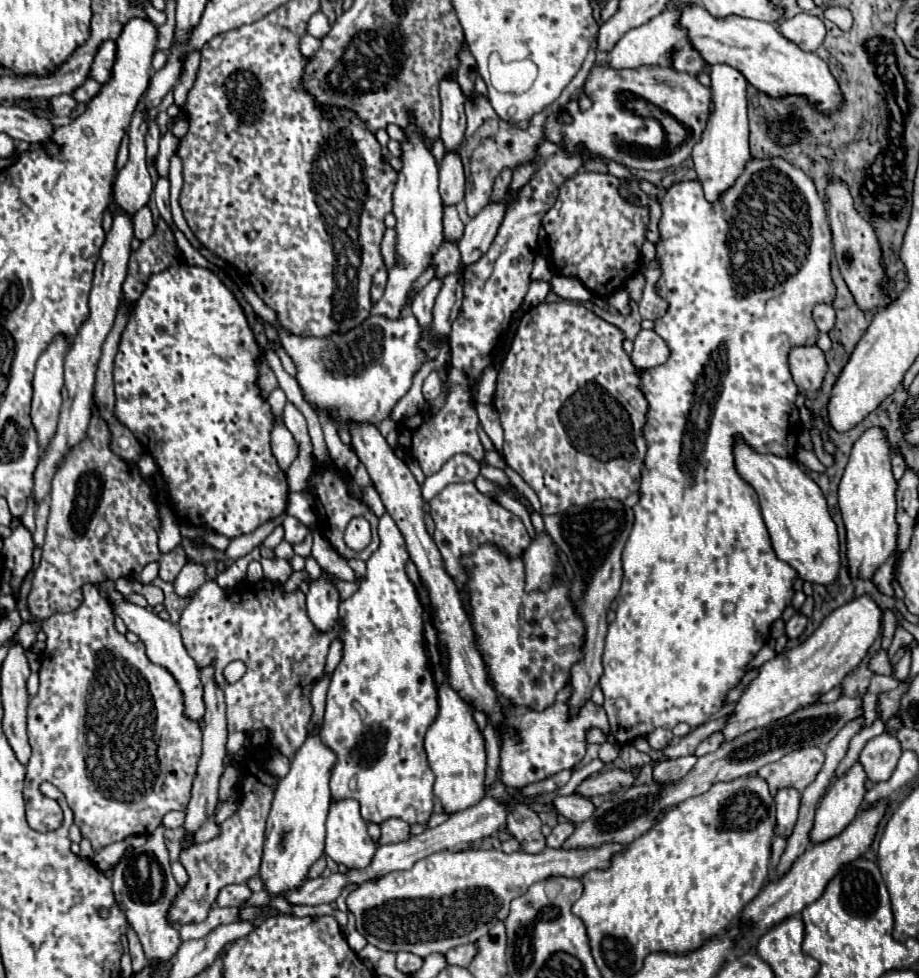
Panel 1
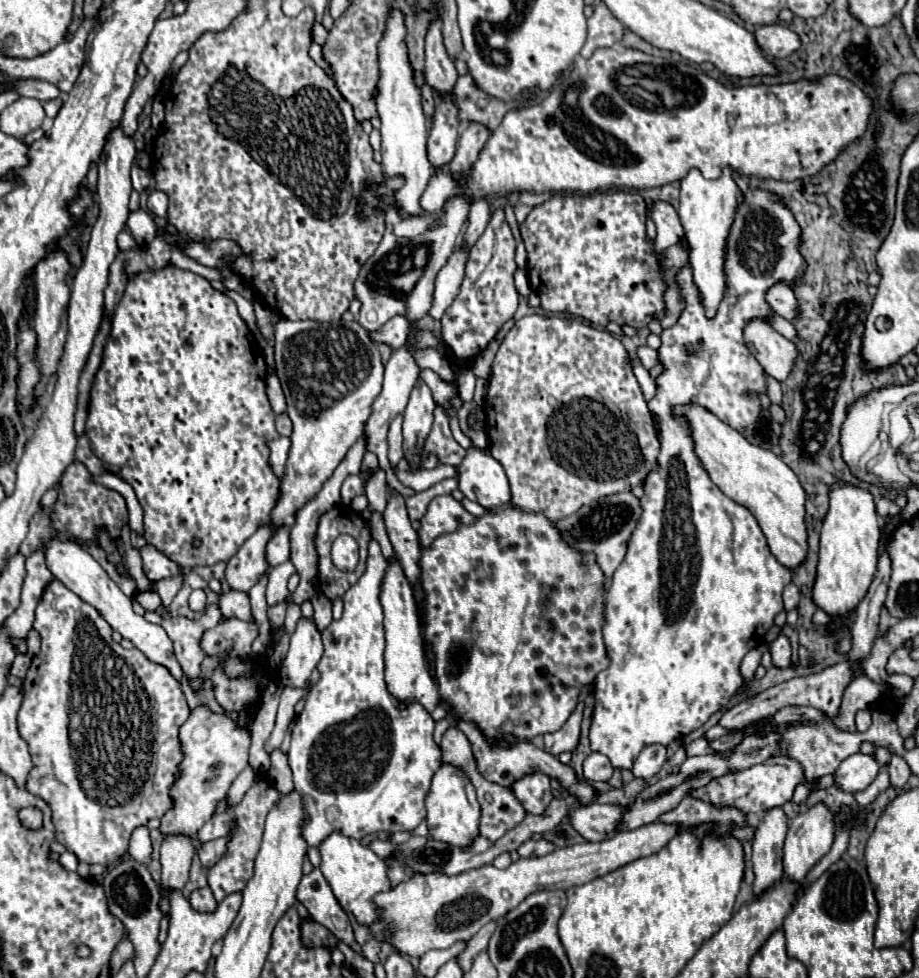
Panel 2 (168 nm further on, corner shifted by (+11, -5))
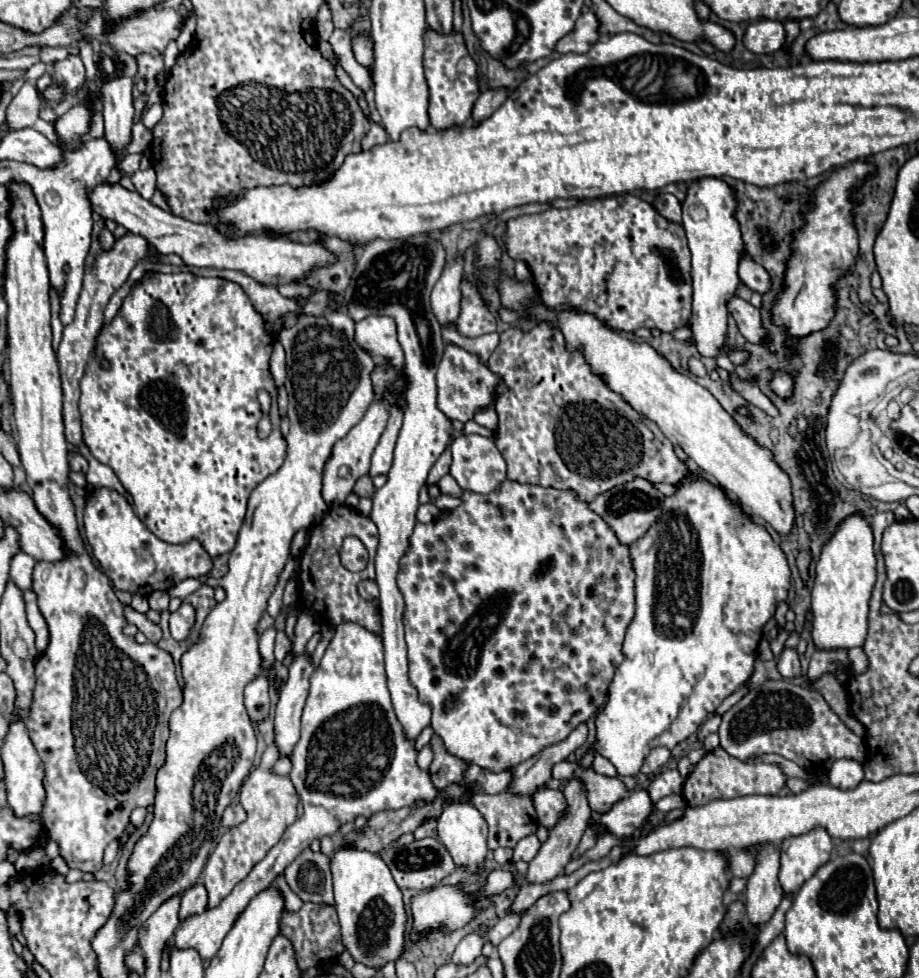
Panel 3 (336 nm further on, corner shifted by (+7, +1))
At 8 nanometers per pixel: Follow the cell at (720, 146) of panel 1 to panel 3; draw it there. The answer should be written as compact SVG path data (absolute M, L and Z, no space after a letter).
M700 178L688 186L686 198L682 202L682 220L688 238L688 248L692 252L692 338L696 340L696 348L702 356L714 358L728 334L728 300L736 294L740 284L738 278L738 262L744 252L744 242L740 236L740 226L736 220L738 198L730 184L720 178Z

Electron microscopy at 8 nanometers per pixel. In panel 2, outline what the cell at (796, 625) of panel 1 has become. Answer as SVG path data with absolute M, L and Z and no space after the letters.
M780 634L772 644L770 644L770 654L772 654L772 664L778 668L788 668L790 666L790 642L784 634Z

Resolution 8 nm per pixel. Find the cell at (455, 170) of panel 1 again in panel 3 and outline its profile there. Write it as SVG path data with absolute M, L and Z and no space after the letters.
M432 30L426 32L426 52L424 52L424 74L430 88L430 106L428 116L432 128L452 128L452 124L466 124L472 112L472 106L478 92L478 76L476 64L470 58L462 34L436 34Z

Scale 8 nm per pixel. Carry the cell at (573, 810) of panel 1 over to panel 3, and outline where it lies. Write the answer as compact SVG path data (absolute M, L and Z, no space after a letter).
M632 790L630 796L616 802L608 812L594 816L594 824L606 832L624 838L632 836L652 810L652 802L646 790Z

